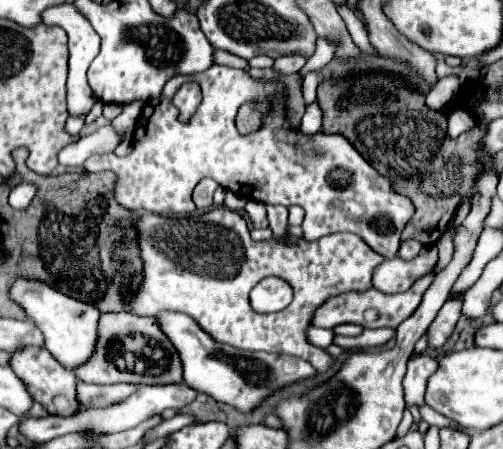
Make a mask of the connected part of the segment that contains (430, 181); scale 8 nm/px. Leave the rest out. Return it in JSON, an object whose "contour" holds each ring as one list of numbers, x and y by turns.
{"contour":[[372,74,372,76,358,76,350,80,344,80,342,84,330,84,324,82,318,86,318,104,322,110,322,132,324,134,342,134,360,154,364,160,368,160,384,178,390,180,392,188,408,196,412,204,416,206,414,216,408,220,408,224,402,230,402,240,416,238,420,244,432,244,432,240,440,240,444,230,448,228,458,202,466,194,474,194,476,176,480,174,480,142,486,134,484,128,476,126,470,132,460,134,456,140,452,140,446,132,446,114,432,114,424,106,424,94,408,90,400,80,394,80,392,76]]}

